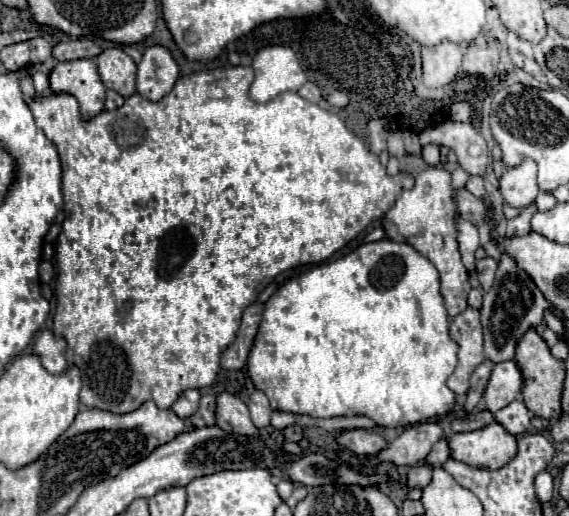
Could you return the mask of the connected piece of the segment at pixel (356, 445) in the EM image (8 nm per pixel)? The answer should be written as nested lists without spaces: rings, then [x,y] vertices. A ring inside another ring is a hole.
[[[346,430],[338,436],[338,444],[342,448],[352,450],[354,454],[362,456],[376,456],[384,448],[388,448],[388,440],[382,432],[376,430]]]

